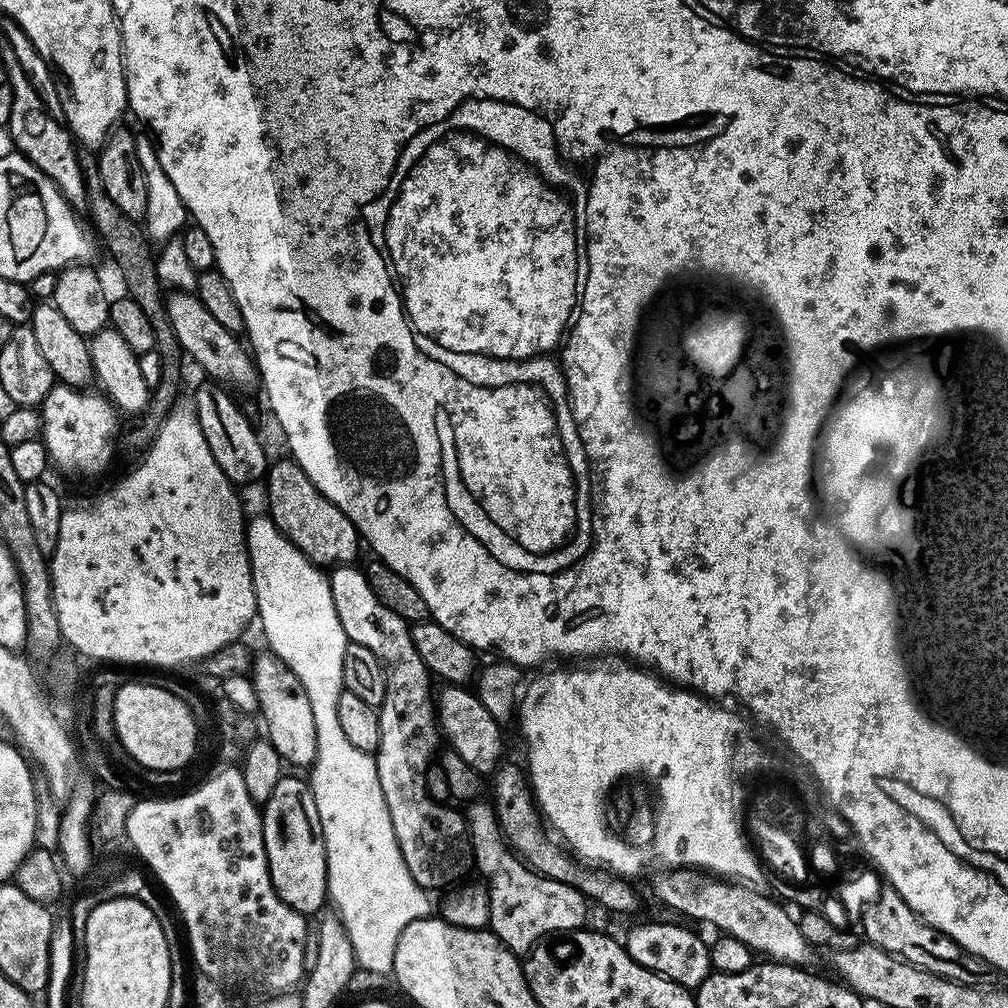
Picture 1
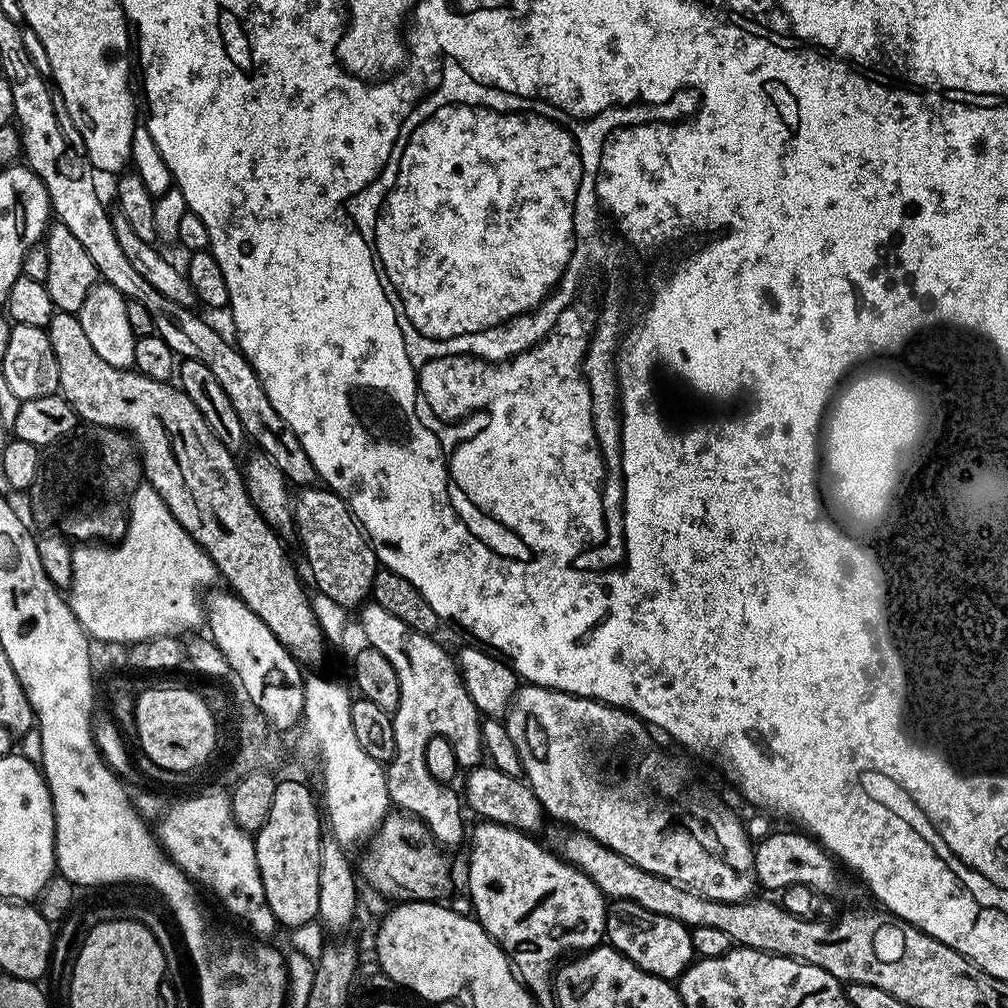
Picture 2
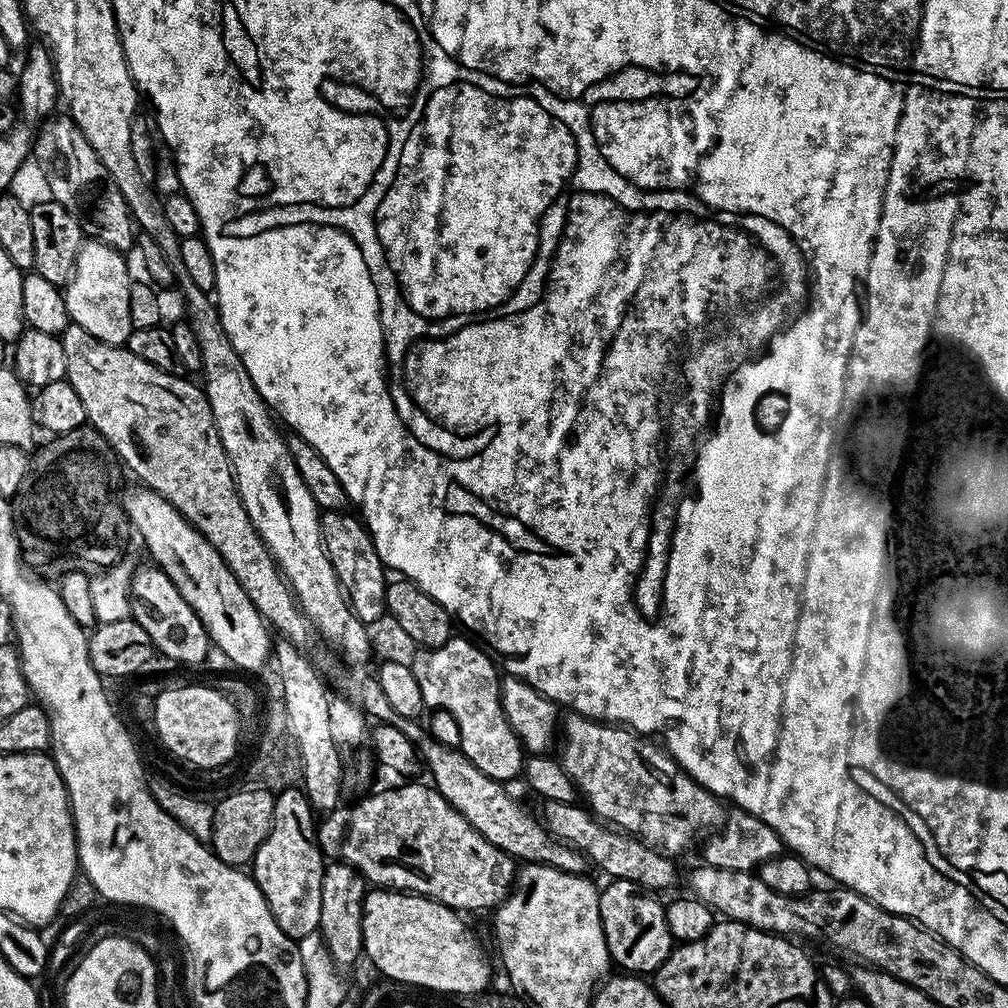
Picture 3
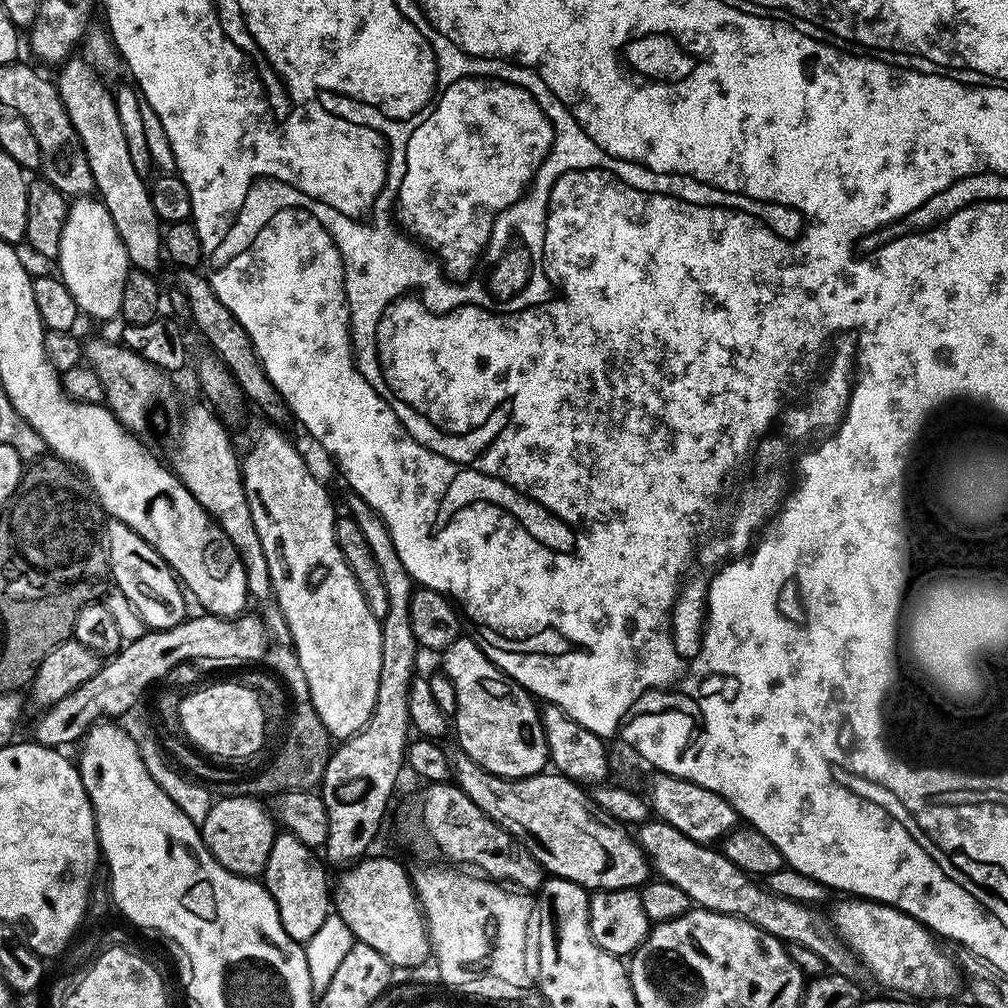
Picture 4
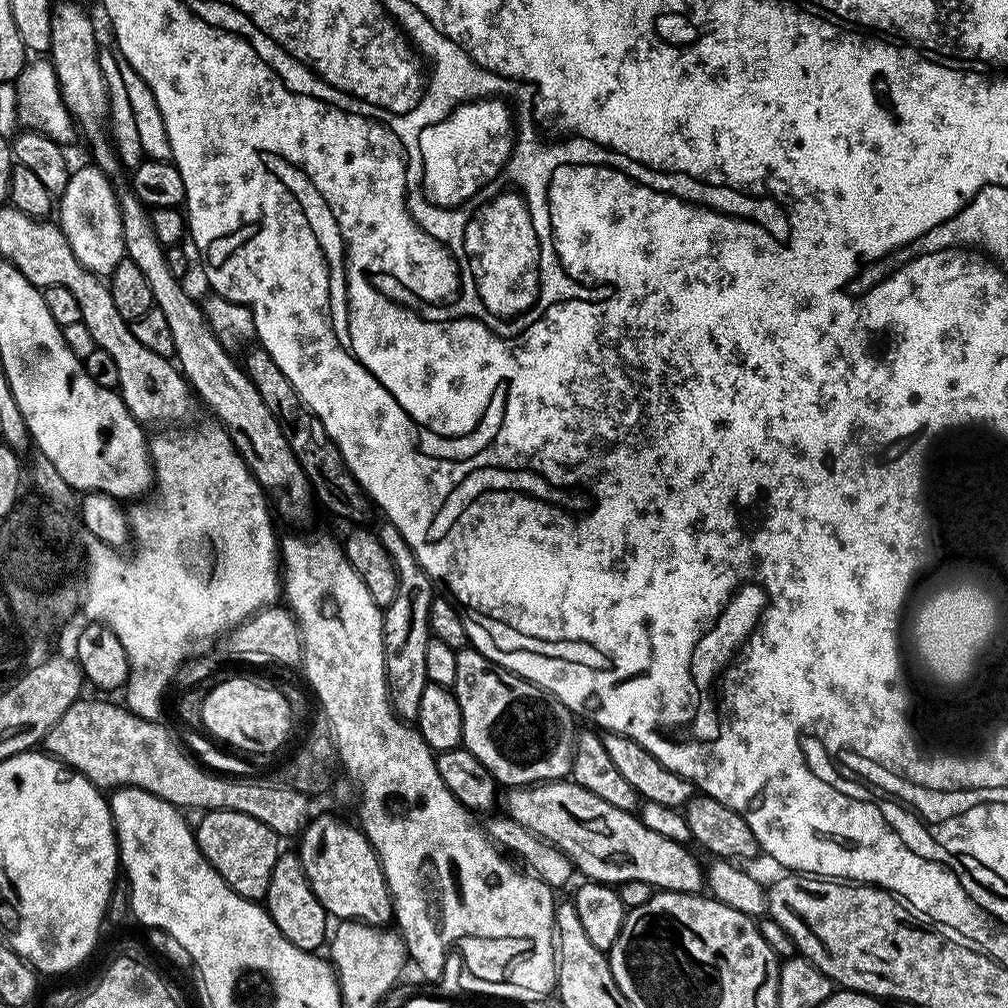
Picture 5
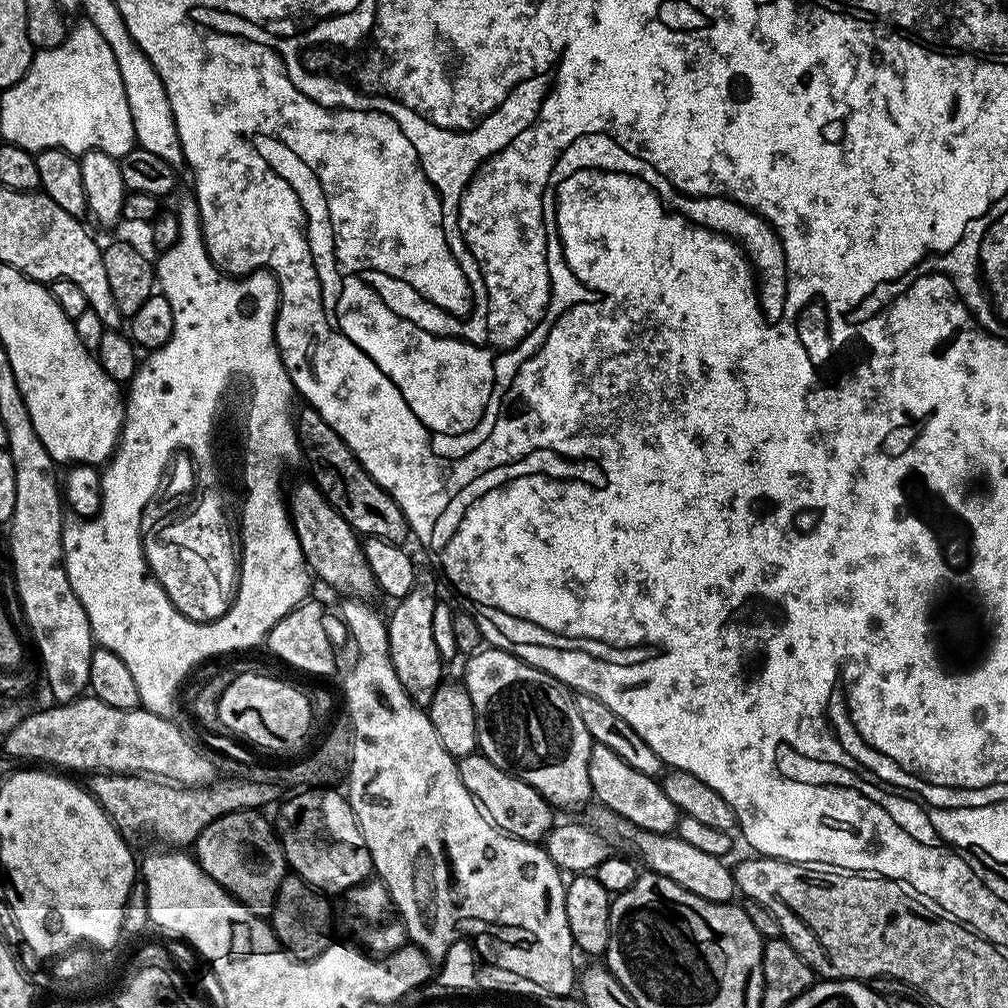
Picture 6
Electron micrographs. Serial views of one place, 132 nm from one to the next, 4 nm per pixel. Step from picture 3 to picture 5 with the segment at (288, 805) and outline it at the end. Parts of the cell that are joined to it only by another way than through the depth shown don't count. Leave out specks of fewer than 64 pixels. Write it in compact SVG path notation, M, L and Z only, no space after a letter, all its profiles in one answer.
M285 851L278 858L278 862L274 862L274 874L270 878L266 907L274 926L278 926L280 933L290 942L294 942L294 946L298 946L303 952L316 952L320 947L325 947L330 936L330 917L324 911L322 902L318 902L295 851Z

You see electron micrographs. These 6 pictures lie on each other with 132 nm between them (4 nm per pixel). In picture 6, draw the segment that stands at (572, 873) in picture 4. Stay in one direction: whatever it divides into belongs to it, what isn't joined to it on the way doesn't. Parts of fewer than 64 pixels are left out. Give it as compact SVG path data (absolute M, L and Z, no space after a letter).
M604 812L601 817L599 827L609 837L617 836L620 840L629 840L636 847L637 854L648 863L645 865L651 871L678 882L678 886L690 890L690 894L698 894L698 898L706 898L715 904L727 904L737 895L738 889L732 877L732 868L724 865L725 861L721 857L705 854L703 850L690 846L690 842L682 842L675 834L655 836L652 832L643 832L621 816L615 816L613 812Z

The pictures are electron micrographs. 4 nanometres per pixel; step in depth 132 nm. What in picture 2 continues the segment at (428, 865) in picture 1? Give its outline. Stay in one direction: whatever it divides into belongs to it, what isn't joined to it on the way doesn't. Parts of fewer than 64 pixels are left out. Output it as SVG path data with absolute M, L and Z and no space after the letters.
M368 602L359 609L360 628L364 631L367 647L378 650L386 662L394 666L398 674L400 698L396 711L391 713L394 730L394 754L386 764L388 774L388 798L399 811L416 816L432 832L432 837L441 846L465 843L466 832L460 820L439 820L440 804L436 799L442 786L430 778L426 770L426 742L435 736L445 736L454 746L456 763L461 769L475 768L484 756L484 743L480 725L482 717L474 706L470 694L466 694L464 680L456 657L447 652L436 638L410 630L406 622L394 618L390 610L382 610L374 602Z

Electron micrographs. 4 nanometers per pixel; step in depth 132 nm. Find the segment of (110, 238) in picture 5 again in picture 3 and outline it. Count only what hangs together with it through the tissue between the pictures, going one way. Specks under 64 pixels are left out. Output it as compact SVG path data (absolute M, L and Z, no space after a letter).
M87 239L80 247L75 270L64 290L64 301L71 323L82 326L96 340L108 345L125 345L133 330L129 304L132 277L124 259L125 255L112 247Z

